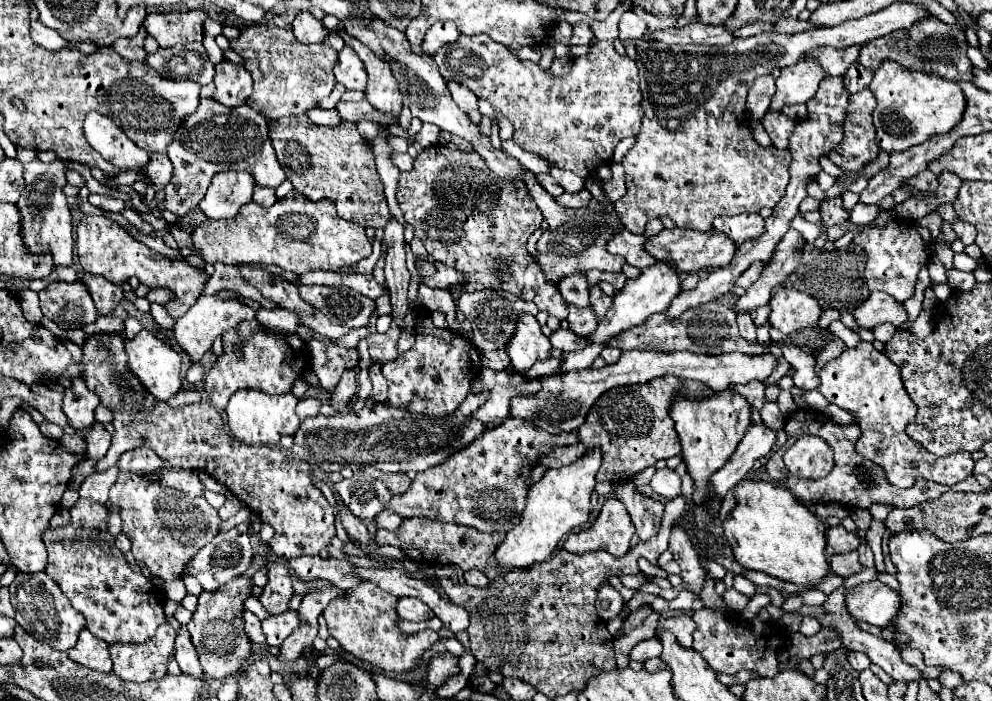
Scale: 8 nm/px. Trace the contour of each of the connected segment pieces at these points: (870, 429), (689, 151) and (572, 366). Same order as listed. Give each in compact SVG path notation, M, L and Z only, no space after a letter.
M862 341L858 347L846 349L838 359L828 361L818 377L818 391L830 403L846 409L856 417L856 423L862 429L862 437L858 439L858 453L882 465L890 483L898 487L910 487L914 479L924 477L942 485L954 485L972 473L974 459L970 453L960 451L954 455L936 457L908 437L904 429L910 421L914 421L916 405L902 385L898 367L878 349L874 349L872 343Z
M892 3L882 11L844 21L836 27L810 29L792 35L760 33L748 39L734 39L724 47L666 45L656 39L642 39L636 51L636 65L640 69L644 117L640 133L636 135L636 143L622 161L626 171L626 195L614 203L624 227L632 233L644 233L648 219L670 217L680 229L710 231L716 217L740 215L746 211L758 213L762 207L772 209L784 197L784 191L790 183L790 151L776 147L762 149L758 143L754 143L751 133L748 133L744 111L746 95L752 83L762 75L770 75L772 69L784 69L798 63L806 53L812 53L818 47L846 49L852 45L862 45L864 41L888 35L904 27L912 27L912 23L922 17L928 17L928 13L918 5Z
M658 261L656 265L648 267L642 271L642 275L638 279L628 279L626 285L622 287L620 293L616 293L614 297L614 305L612 309L606 313L604 319L600 319L594 335L590 335L592 345L588 345L582 351L572 351L572 353L564 353L562 357L562 369L560 373L568 373L568 371L580 371L592 365L592 361L600 355L600 351L604 349L604 341L608 341L610 337L630 329L630 325L640 325L644 323L650 315L654 313L662 313L670 307L672 299L680 293L680 277L678 277L678 269L672 263L666 261Z

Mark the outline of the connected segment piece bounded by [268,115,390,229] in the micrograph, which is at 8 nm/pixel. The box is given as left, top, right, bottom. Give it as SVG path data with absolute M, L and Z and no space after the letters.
M292 115L268 123L278 161L296 191L308 195L308 199L326 197L334 201L340 217L362 227L378 229L388 223L390 211L374 155L370 145L360 137L356 123L342 121L336 127L324 127L316 125L308 115Z

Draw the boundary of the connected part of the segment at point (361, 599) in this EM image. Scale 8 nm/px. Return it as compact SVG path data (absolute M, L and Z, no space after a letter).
M360 583L354 589L346 591L346 597L336 597L324 609L324 619L328 623L328 631L334 639L340 641L340 647L352 653L360 661L374 663L388 673L402 673L414 667L416 659L424 655L432 643L438 641L438 633L432 629L420 631L416 635L404 635L398 629L396 615L396 599L392 593L380 591L374 583Z

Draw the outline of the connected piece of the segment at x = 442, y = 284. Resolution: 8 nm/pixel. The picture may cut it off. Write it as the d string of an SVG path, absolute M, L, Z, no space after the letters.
M436 263L436 275L432 277L424 277L422 283L426 283L428 287L438 287L438 289L446 289L450 285L462 285L466 281L464 275L458 275L456 269L446 267L444 263Z

